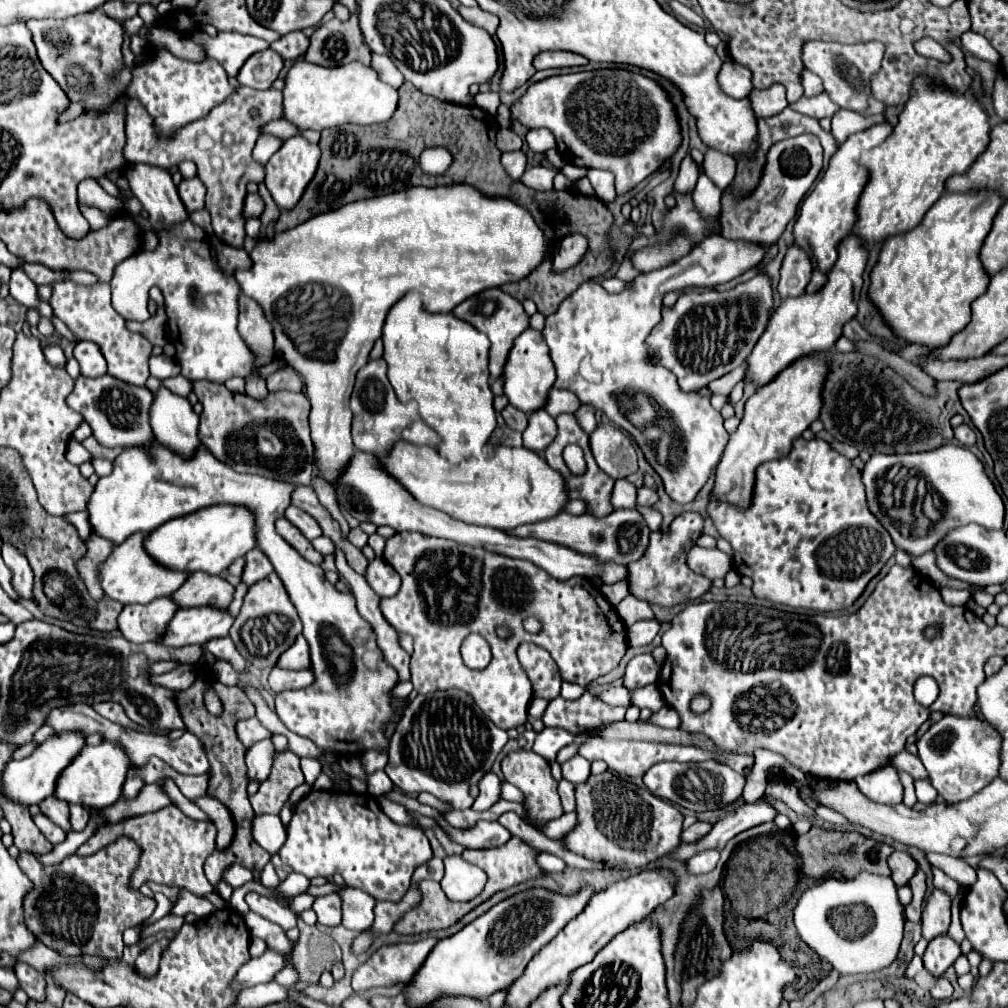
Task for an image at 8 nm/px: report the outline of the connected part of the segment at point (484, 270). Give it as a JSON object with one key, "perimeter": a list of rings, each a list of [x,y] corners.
{"perimeter":[[[455,184],[455,186],[437,186],[437,188],[425,188],[425,186],[413,186],[401,192],[393,192],[387,196],[377,196],[377,198],[369,198],[369,200],[359,200],[359,202],[351,202],[345,204],[341,208],[317,214],[313,218],[309,218],[305,224],[299,224],[297,228],[291,228],[289,232],[279,232],[273,238],[257,238],[251,248],[249,248],[249,256],[253,260],[249,270],[239,268],[235,272],[235,280],[241,286],[241,292],[249,298],[253,298],[265,312],[265,318],[269,320],[269,324],[273,326],[273,334],[275,334],[275,352],[281,360],[285,360],[293,370],[297,370],[307,384],[307,398],[311,402],[311,416],[309,416],[309,424],[311,424],[311,438],[315,444],[315,462],[319,468],[319,476],[323,480],[327,480],[331,486],[337,484],[337,480],[341,478],[341,472],[345,472],[349,460],[355,454],[355,444],[351,440],[351,408],[349,408],[349,394],[353,392],[353,384],[355,384],[355,374],[361,366],[367,364],[369,360],[369,352],[375,344],[377,338],[381,338],[381,330],[383,330],[383,322],[385,316],[389,312],[389,308],[403,298],[403,294],[407,294],[409,290],[419,290],[421,286],[421,296],[425,298],[425,310],[427,312],[449,312],[453,310],[457,304],[461,304],[461,300],[473,296],[475,292],[487,290],[487,288],[497,288],[501,284],[507,282],[517,282],[521,278],[525,278],[535,266],[541,264],[541,260],[545,258],[545,254],[549,254],[549,244],[545,240],[545,236],[541,234],[539,226],[535,224],[533,216],[523,210],[521,206],[513,204],[511,200],[493,200],[483,196],[481,192],[477,192],[475,188],[469,188],[465,184]]]}

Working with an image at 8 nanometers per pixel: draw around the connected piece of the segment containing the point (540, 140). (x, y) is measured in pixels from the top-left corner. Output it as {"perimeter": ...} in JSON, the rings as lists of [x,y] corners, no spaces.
{"perimeter":[[[547,128],[529,130],[527,136],[525,136],[525,142],[529,144],[529,148],[533,152],[545,152],[545,150],[549,150],[549,148],[555,146],[555,138],[553,138],[553,134]]]}

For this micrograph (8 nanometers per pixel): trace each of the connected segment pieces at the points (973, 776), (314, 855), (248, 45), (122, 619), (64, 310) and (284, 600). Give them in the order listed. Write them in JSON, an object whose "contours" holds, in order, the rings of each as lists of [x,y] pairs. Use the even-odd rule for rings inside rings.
{"contours":[[[[945,716],[919,738],[917,748],[919,760],[927,768],[933,788],[947,802],[967,800],[999,776],[1001,736],[987,720],[979,716]]],[[[313,790],[295,804],[287,830],[289,836],[285,850],[281,848],[279,856],[293,872],[309,879],[325,876],[328,880],[332,880],[335,874],[341,874],[347,886],[361,888],[377,900],[401,900],[411,886],[415,868],[433,858],[425,832],[421,828],[395,824],[383,814],[377,798],[371,794]]],[[[195,32],[191,40],[203,46],[207,56],[217,60],[229,76],[237,76],[251,54],[269,48],[269,42],[239,32],[219,32],[215,38],[207,36],[205,32]]],[[[157,598],[151,604],[129,604],[119,614],[119,632],[135,644],[159,642],[179,606],[169,598]]],[[[59,280],[59,282],[51,282],[51,288],[53,288],[53,294],[49,298],[49,304],[55,316],[63,320],[79,340],[91,340],[99,344],[109,366],[107,370],[109,376],[133,386],[143,386],[145,378],[149,378],[147,362],[151,356],[151,344],[139,334],[133,334],[125,328],[125,320],[111,306],[110,285],[97,282],[93,286],[82,286],[73,280]]],[[[269,574],[267,578],[253,584],[245,596],[239,616],[233,622],[231,638],[237,652],[247,660],[247,664],[255,668],[275,666],[279,656],[293,644],[293,640],[301,634],[303,626],[295,612],[295,606],[289,600],[289,594],[277,574]]]]}

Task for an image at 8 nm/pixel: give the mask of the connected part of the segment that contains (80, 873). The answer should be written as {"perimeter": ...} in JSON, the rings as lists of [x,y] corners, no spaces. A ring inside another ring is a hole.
{"perimeter":[[[119,836],[93,856],[67,856],[57,866],[43,866],[35,854],[21,852],[17,862],[33,882],[31,892],[25,896],[25,926],[29,926],[29,932],[33,932],[37,940],[59,954],[121,958],[125,948],[123,932],[127,926],[137,926],[155,910],[153,898],[129,888],[139,856],[141,848],[127,836]],[[71,890],[77,892],[71,894]]]}

